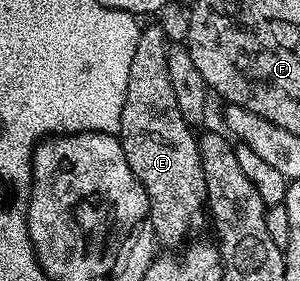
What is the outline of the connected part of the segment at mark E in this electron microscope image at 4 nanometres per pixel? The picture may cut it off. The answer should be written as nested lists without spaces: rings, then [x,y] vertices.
[[[145,25],[140,30],[131,60],[126,102],[121,108],[119,140],[127,163],[131,163],[131,171],[147,191],[147,225],[153,228],[152,236],[160,244],[162,241],[165,245],[181,247],[190,236],[193,220],[206,208],[206,195],[198,138],[183,119],[179,103],[175,103],[175,91],[171,91],[171,79],[167,79],[170,44],[170,38],[165,38],[164,31],[157,25]]]

